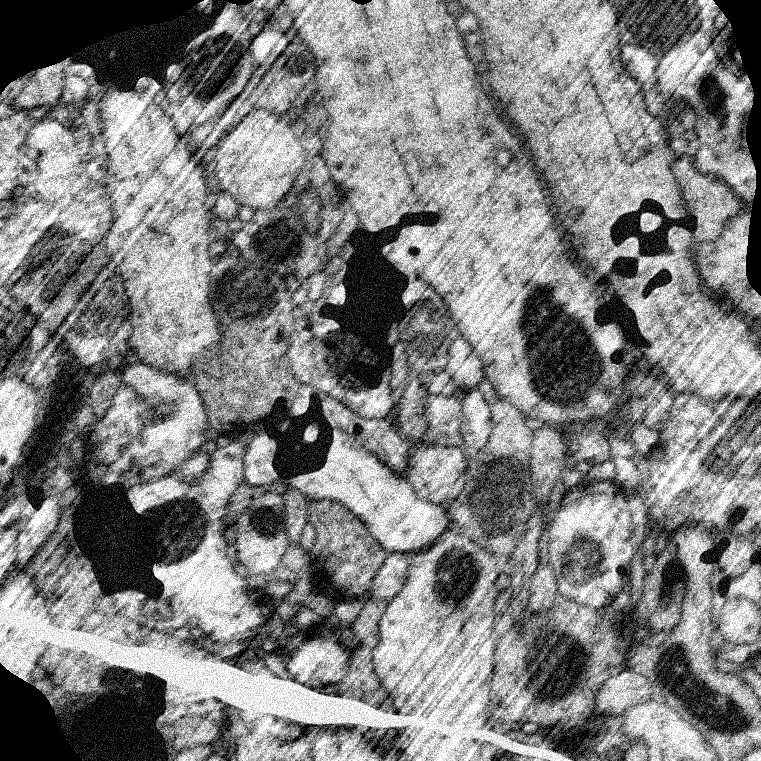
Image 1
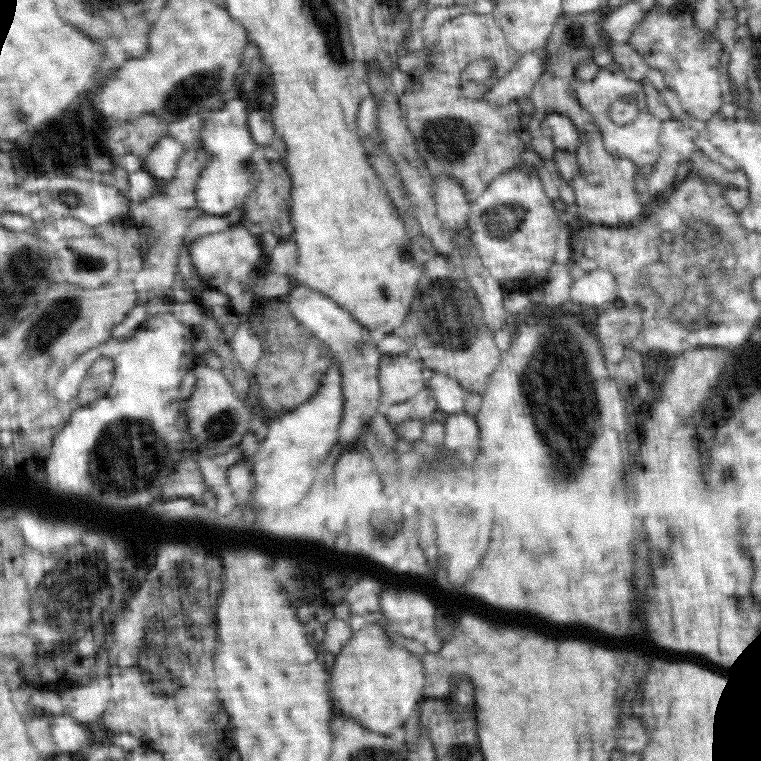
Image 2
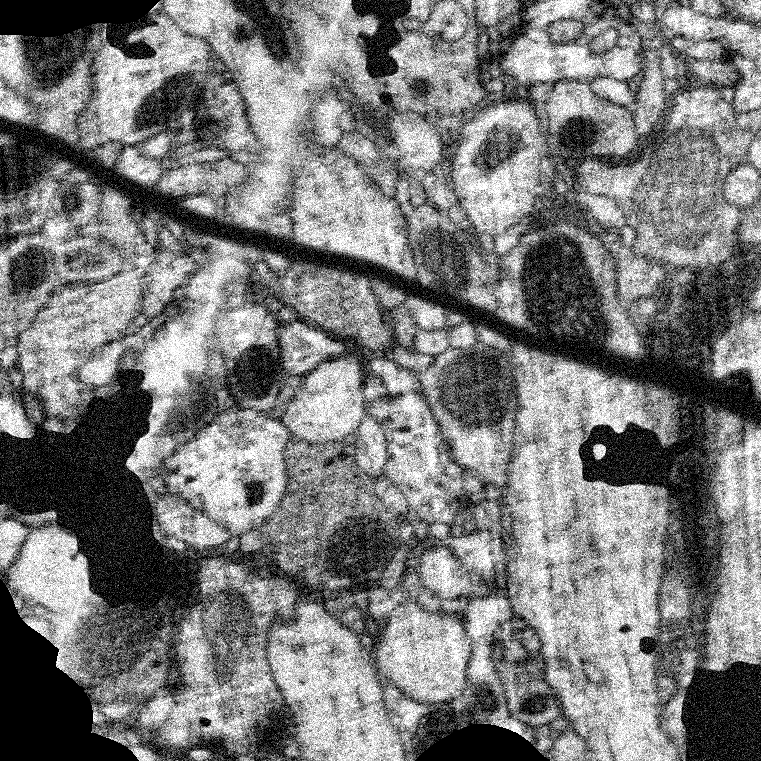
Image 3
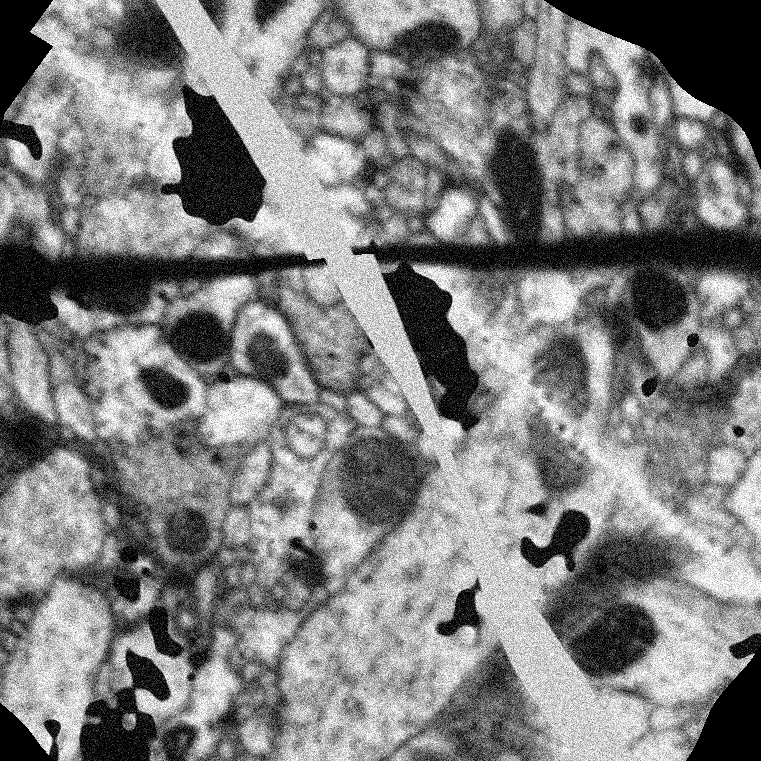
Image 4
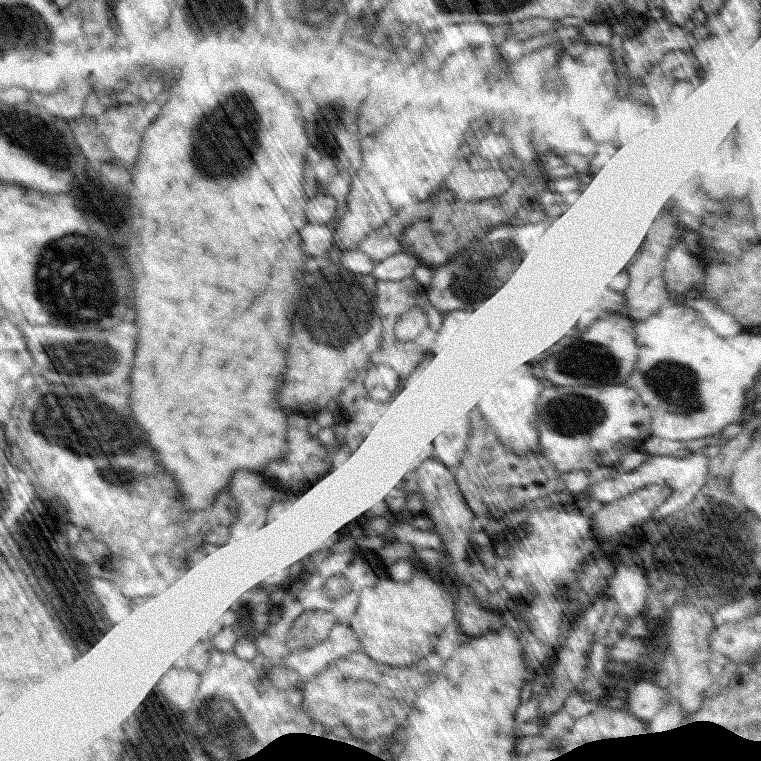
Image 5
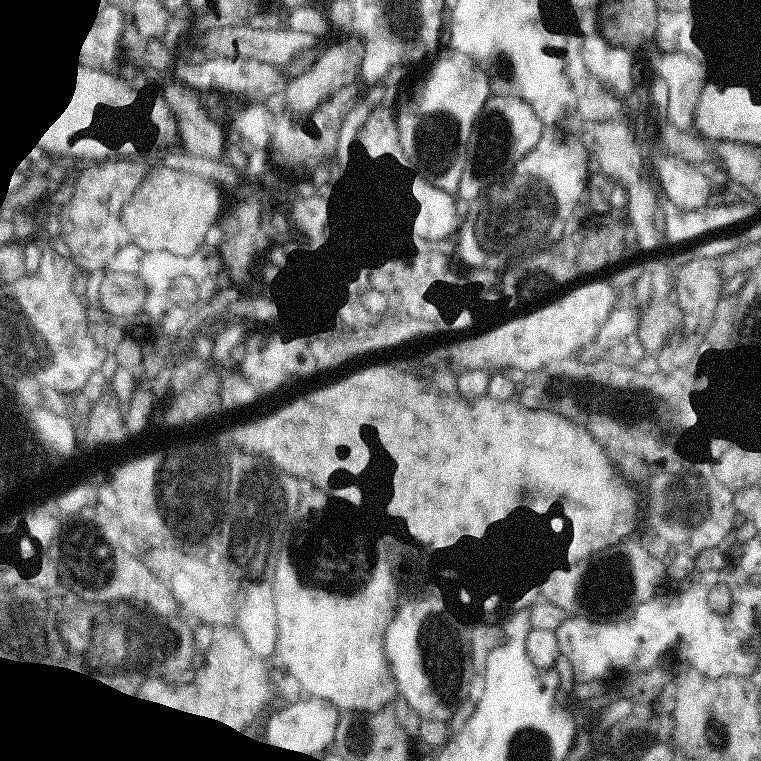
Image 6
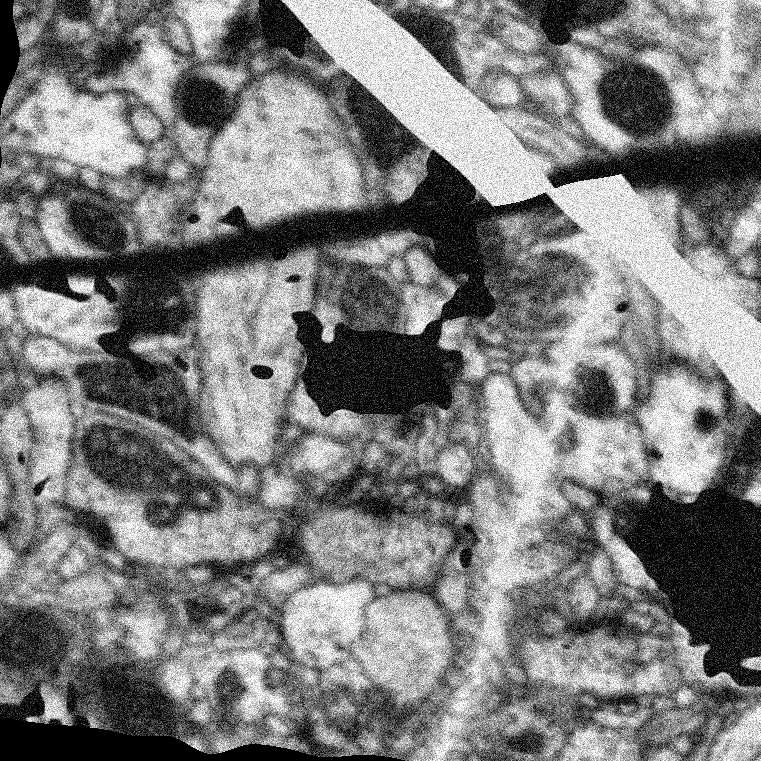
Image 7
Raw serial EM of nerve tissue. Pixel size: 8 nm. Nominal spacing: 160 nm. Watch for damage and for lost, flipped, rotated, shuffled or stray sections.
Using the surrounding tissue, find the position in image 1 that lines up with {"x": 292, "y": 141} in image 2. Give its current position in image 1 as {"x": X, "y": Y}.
{"x": 418, "y": 748}

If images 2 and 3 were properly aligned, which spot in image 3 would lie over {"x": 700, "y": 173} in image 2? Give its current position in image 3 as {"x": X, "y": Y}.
{"x": 676, "y": 76}

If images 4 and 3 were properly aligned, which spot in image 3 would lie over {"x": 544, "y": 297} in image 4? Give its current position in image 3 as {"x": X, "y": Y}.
{"x": 491, "y": 210}

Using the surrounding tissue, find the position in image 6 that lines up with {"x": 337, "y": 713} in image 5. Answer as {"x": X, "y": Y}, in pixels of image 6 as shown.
{"x": 62, "y": 225}

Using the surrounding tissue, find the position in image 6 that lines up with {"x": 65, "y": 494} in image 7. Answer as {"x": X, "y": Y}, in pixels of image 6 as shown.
{"x": 136, "y": 529}

